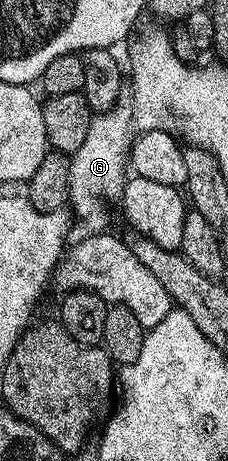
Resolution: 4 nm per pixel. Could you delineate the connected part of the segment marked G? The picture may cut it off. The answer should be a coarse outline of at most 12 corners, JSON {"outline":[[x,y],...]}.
{"outline":[[133,96],[95,115],[69,157],[69,207],[88,234],[111,226],[136,129]]}

